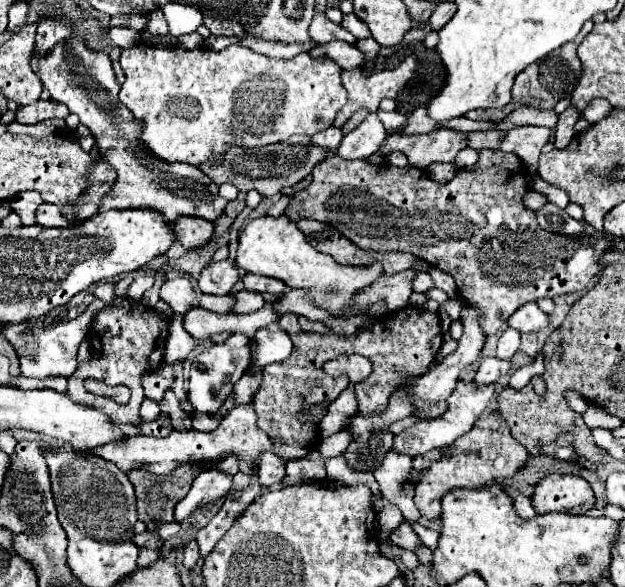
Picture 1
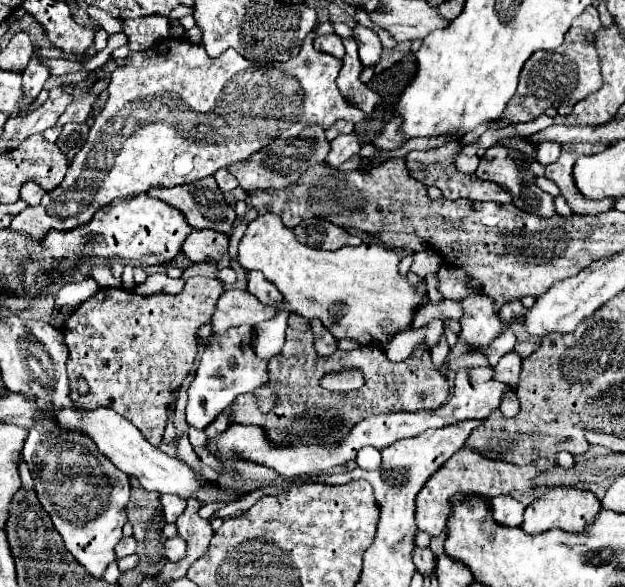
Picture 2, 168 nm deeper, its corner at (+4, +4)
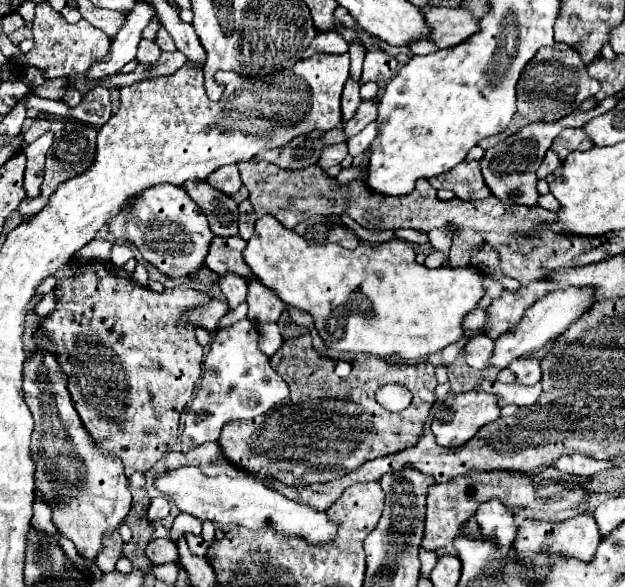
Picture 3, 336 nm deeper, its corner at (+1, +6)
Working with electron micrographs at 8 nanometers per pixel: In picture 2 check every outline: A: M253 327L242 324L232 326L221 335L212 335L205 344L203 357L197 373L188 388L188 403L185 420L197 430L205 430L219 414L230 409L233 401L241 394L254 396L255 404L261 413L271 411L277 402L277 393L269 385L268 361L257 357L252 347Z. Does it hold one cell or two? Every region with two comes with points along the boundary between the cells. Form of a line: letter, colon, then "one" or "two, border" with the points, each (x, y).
A: one

